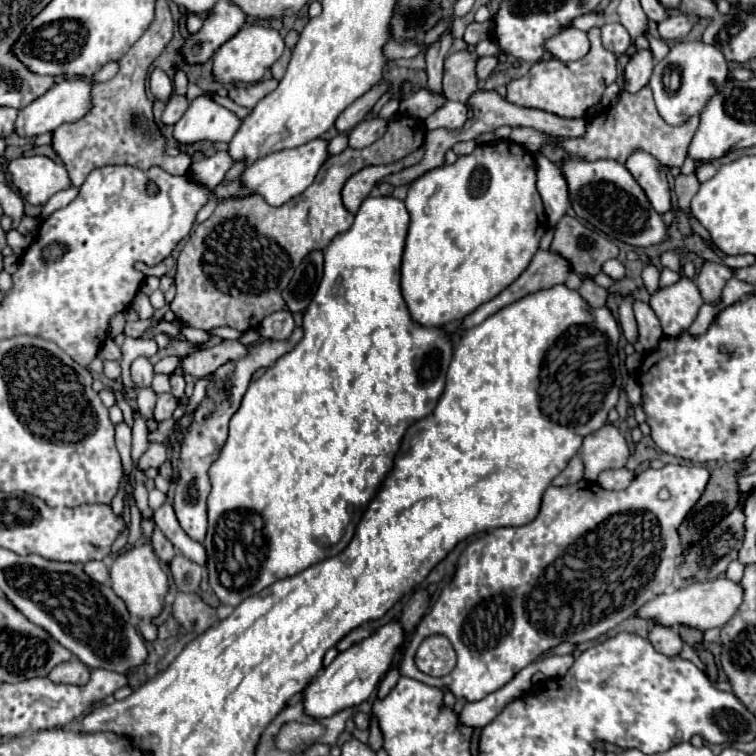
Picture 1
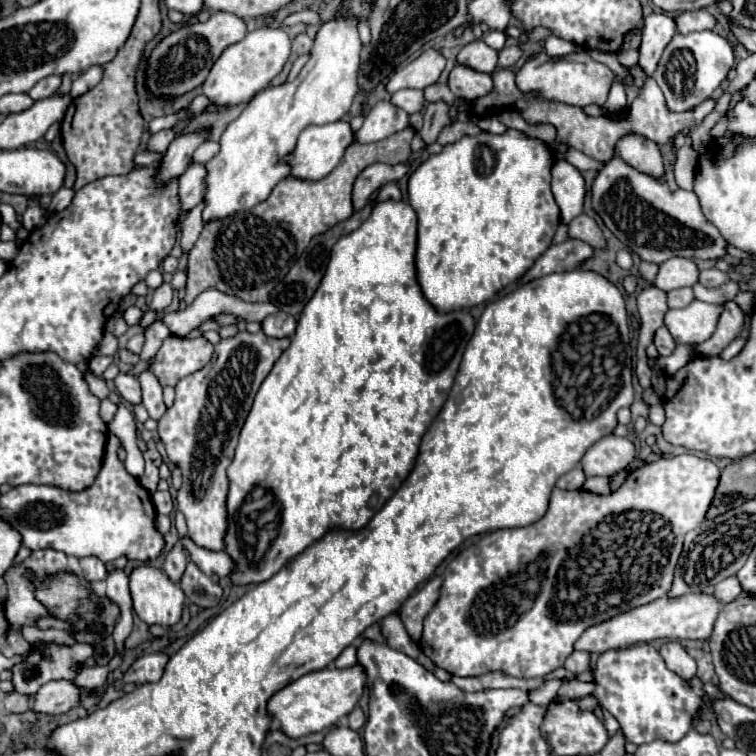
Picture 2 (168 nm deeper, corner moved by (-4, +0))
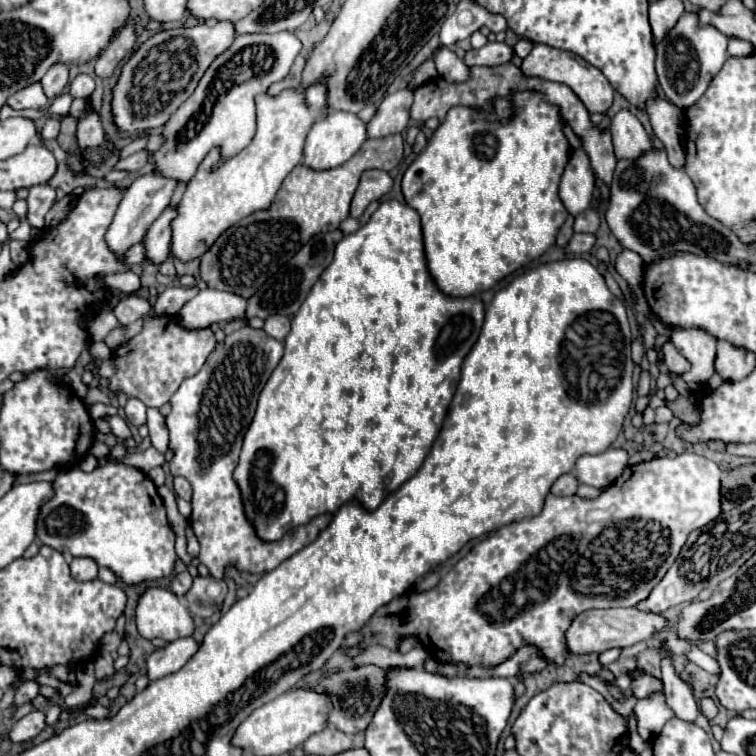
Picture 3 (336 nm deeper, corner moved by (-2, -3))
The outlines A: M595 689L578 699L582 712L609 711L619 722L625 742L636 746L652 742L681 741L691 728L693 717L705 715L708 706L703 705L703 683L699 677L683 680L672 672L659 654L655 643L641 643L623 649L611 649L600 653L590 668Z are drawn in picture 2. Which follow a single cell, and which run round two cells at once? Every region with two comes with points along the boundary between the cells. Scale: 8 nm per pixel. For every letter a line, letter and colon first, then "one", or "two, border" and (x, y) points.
A: one

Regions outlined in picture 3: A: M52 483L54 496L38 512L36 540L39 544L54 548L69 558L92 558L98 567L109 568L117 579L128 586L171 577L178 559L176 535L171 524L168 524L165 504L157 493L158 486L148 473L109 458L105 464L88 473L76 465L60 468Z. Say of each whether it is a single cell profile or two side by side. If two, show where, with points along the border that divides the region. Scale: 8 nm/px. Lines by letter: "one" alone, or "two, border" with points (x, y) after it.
A: one

